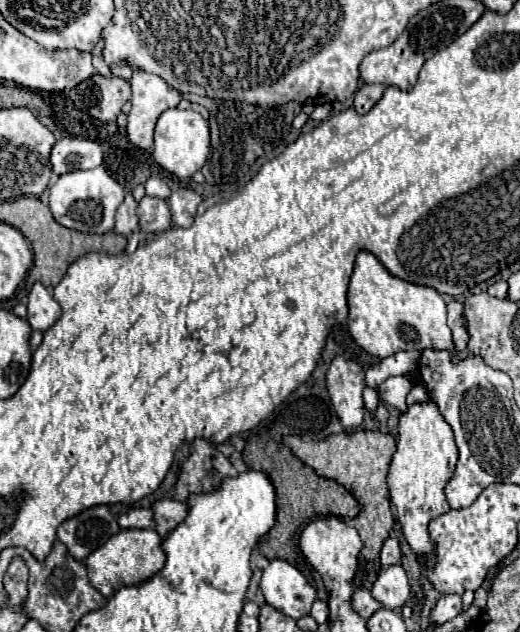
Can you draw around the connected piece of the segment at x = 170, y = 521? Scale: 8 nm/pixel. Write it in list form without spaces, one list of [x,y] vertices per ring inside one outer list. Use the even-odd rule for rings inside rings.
[[[159,500],[155,504],[155,520],[157,520],[157,532],[161,536],[167,536],[181,520],[185,520],[189,508],[185,508],[183,502],[177,500]]]

